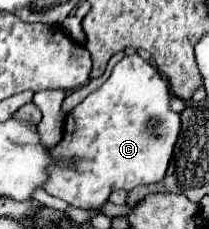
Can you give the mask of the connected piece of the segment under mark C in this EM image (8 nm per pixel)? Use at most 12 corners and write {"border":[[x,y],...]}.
{"border":[[141,56],[67,114],[43,189],[75,208],[165,178],[181,118]]}

